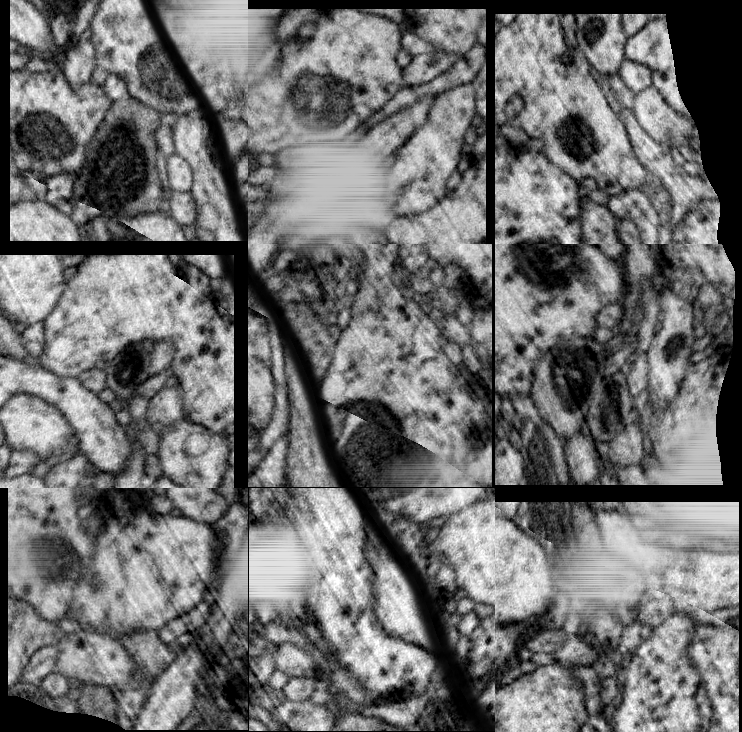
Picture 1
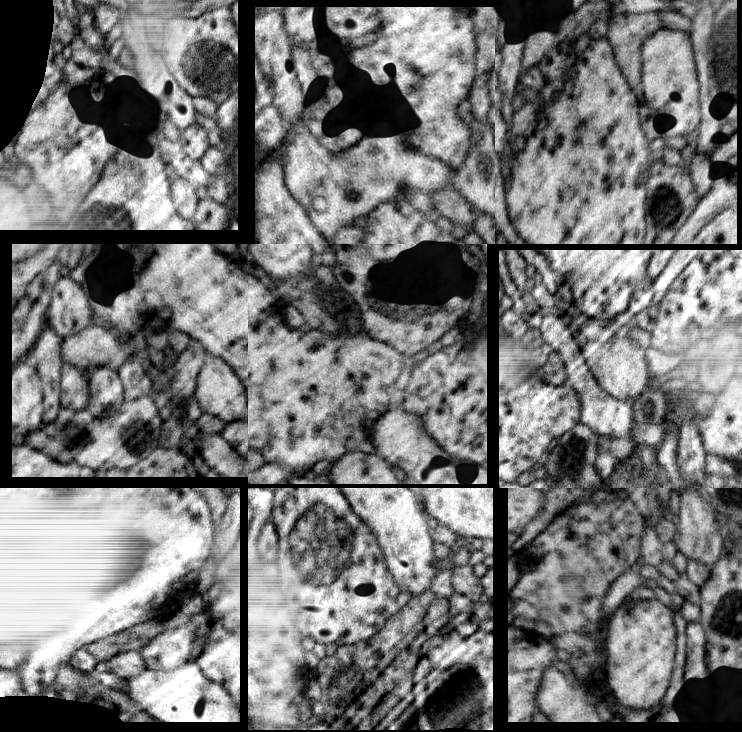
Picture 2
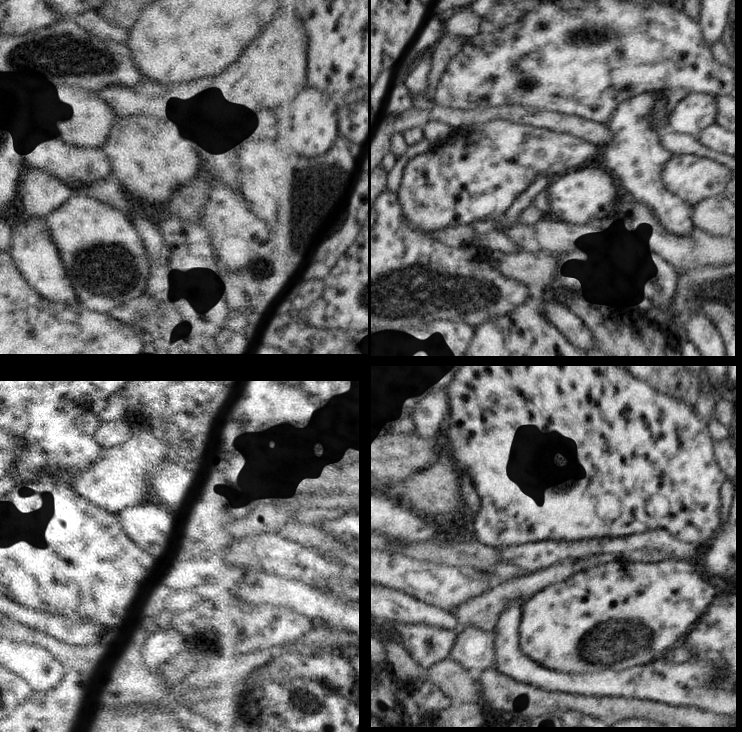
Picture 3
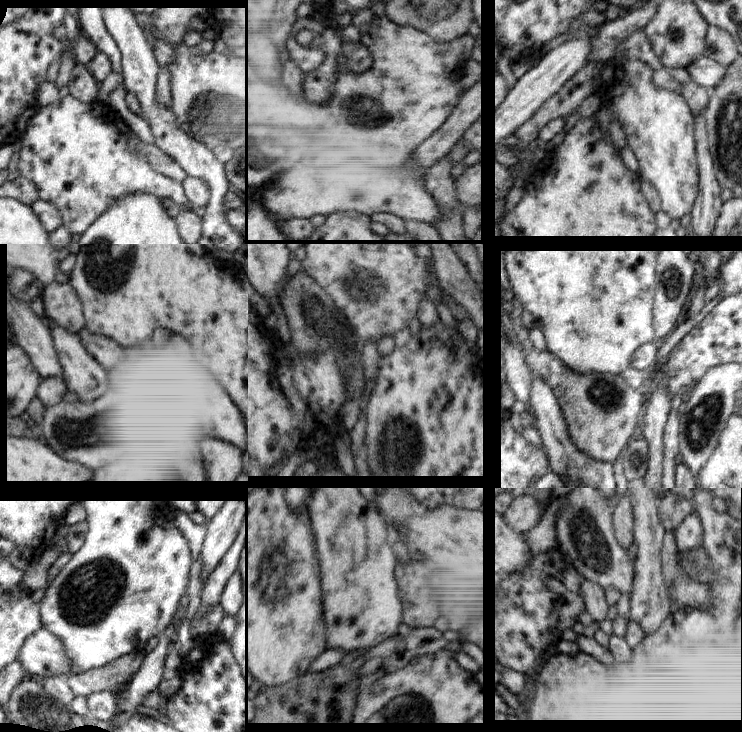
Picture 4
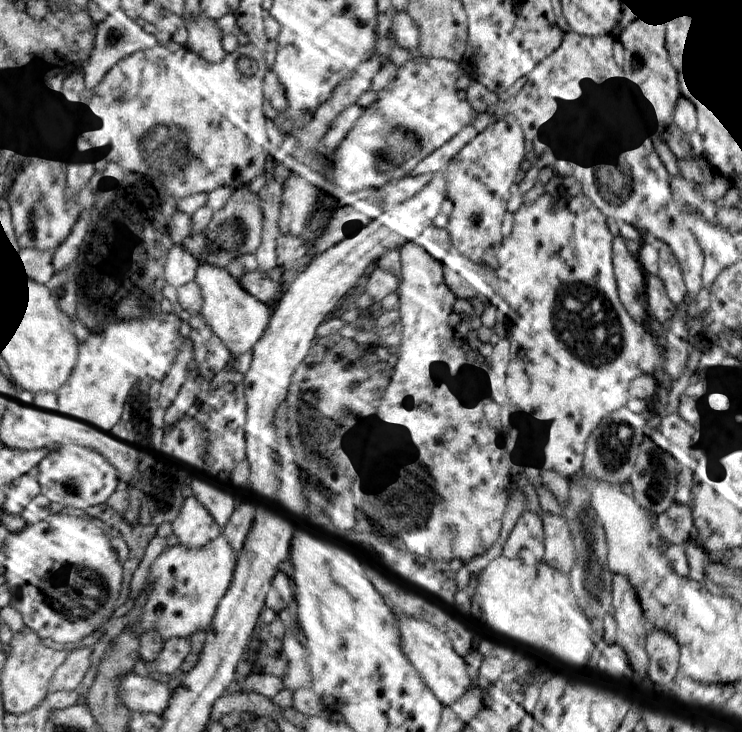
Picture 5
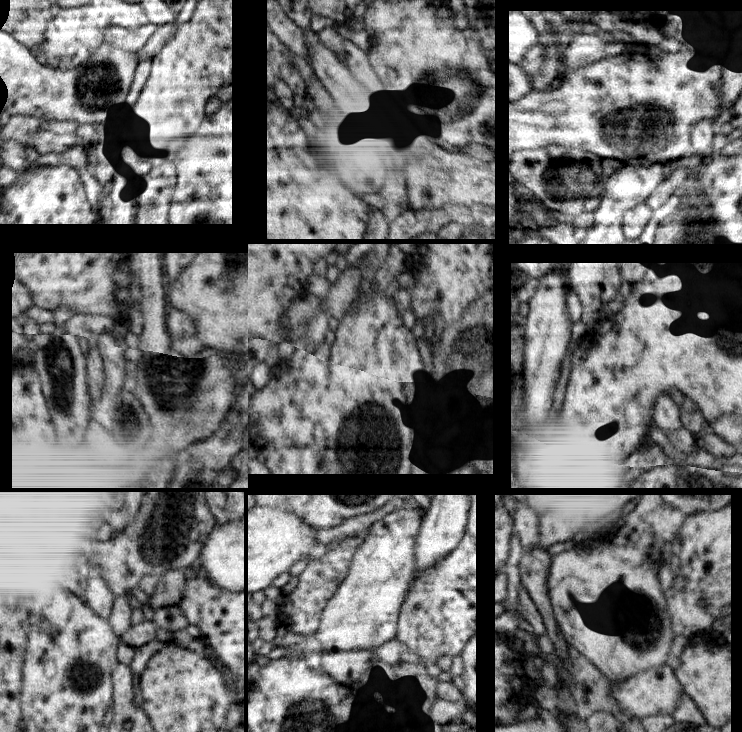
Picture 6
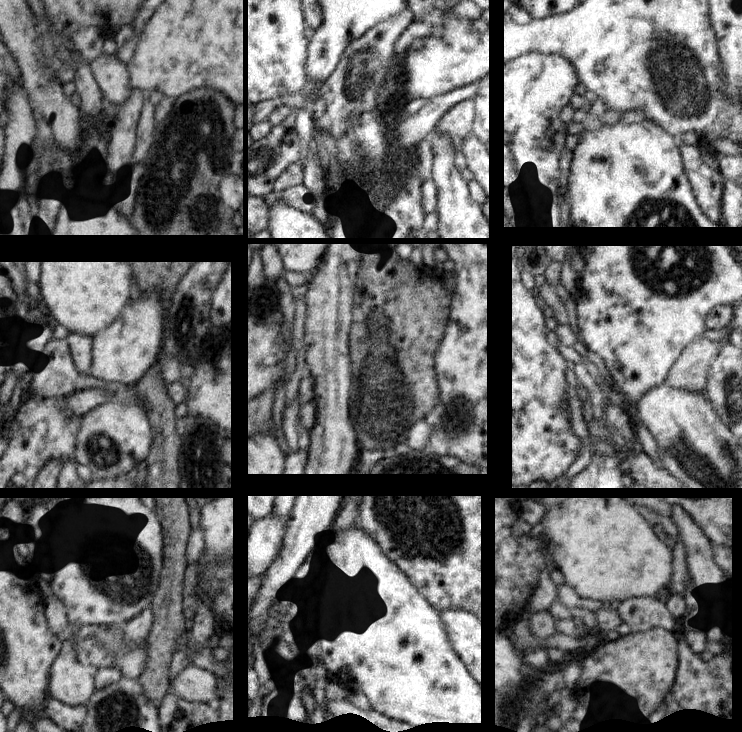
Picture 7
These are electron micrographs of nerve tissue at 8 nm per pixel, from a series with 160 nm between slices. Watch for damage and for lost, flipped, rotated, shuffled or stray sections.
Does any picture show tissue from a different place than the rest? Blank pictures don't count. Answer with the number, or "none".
3

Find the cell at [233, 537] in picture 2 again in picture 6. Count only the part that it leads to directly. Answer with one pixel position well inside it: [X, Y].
[525, 518]

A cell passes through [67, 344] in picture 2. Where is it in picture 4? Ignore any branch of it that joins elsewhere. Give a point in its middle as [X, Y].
[108, 353]

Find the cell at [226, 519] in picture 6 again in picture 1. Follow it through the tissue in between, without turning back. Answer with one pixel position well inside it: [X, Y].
[508, 468]

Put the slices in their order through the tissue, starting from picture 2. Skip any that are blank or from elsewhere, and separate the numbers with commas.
2, 4, 6, 1, 5, 7

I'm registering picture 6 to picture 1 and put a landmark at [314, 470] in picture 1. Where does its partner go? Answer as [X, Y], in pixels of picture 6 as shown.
[443, 499]

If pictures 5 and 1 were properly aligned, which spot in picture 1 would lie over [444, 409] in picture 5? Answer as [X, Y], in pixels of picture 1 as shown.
[405, 355]

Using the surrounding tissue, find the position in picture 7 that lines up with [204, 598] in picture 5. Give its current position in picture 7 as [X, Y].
[228, 581]

